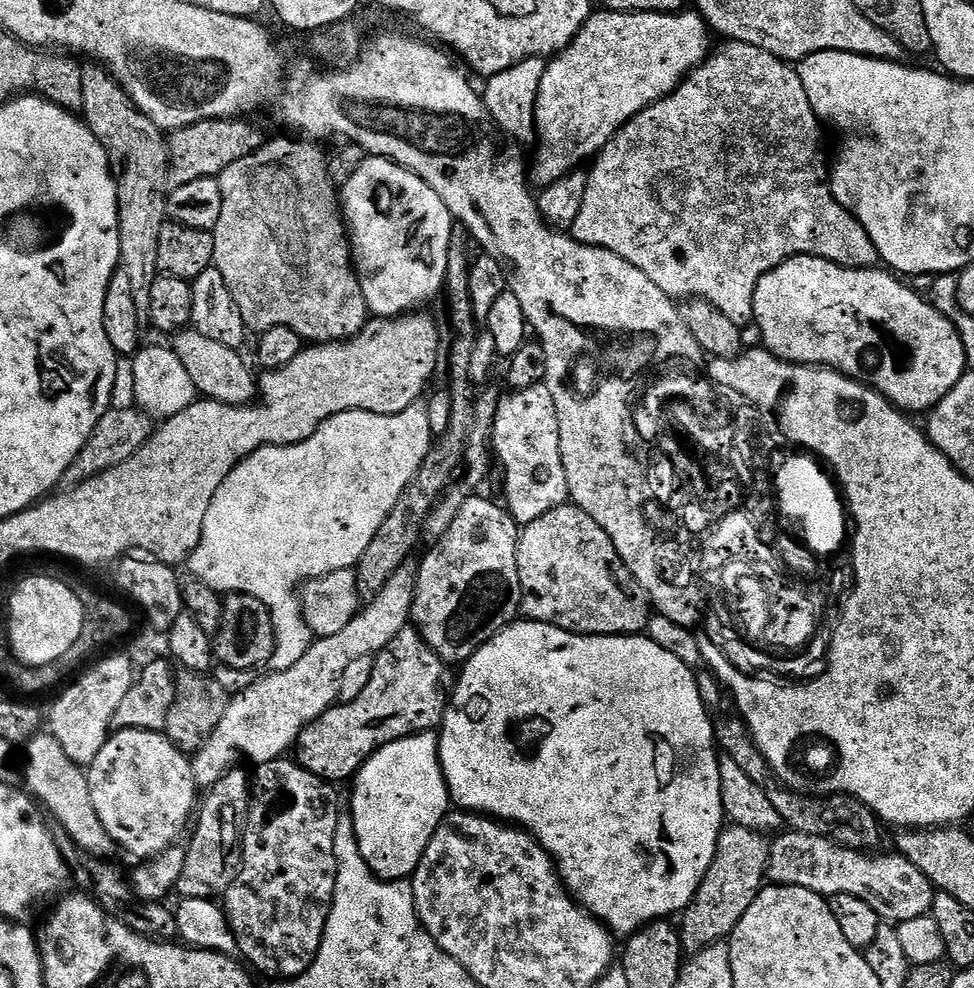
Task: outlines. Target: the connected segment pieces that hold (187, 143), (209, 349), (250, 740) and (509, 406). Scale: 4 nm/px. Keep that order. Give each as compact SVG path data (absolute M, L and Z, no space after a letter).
M248 118L230 120L203 120L194 126L177 128L167 133L168 171L173 185L186 182L198 182L198 178L216 178L238 158L254 154L266 142L263 136Z
M189 326L183 332L177 332L171 337L170 347L176 352L178 358L182 360L186 370L193 379L197 393L201 397L209 400L217 400L223 404L251 404L258 396L258 380L250 369L244 365L244 360L240 357L241 353L230 346L222 346L219 342L213 342L210 338L206 338L202 334L198 334L196 329Z
M411 563L402 565L398 571L390 574L390 582L386 582L386 586L382 586L382 594L367 601L356 613L350 626L346 626L346 630L342 630L338 634L313 639L306 654L302 654L302 658L298 658L298 662L294 662L294 666L281 672L269 671L268 676L254 681L253 684L246 685L237 696L235 693L229 699L226 714L222 716L222 722L218 722L214 734L210 734L207 742L194 753L192 773L197 785L204 790L212 789L220 776L244 762L240 760L249 760L252 766L259 766L271 760L281 759L287 753L284 751L287 748L289 751L295 745L302 729L318 719L323 712L340 700L340 683L342 682L342 674L346 674L347 668L354 662L358 662L358 658L379 656L380 651L388 648L391 640L400 631L409 627L412 618L412 603L416 593L416 573L417 569Z
M541 382L528 388L515 389L501 397L492 428L492 446L506 474L504 502L517 525L534 522L534 518L540 518L569 501L557 411L547 384Z

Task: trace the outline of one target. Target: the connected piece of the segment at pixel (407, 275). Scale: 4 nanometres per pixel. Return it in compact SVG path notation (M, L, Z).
M369 155L342 187L342 211L352 245L356 277L360 279L362 294L373 317L402 316L441 295L454 221L442 198L438 198L423 178L385 156Z

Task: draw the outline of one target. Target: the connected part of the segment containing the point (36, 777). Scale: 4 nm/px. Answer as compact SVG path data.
M51 734L33 736L26 745L26 751L28 761L24 764L24 780L28 783L26 786L31 795L46 809L47 815L53 821L57 820L55 823L64 828L66 834L70 834L72 841L83 853L88 855L89 852L90 855L96 856L92 858L111 857L108 855L114 850L117 851L118 845L110 838L106 826L102 826L98 813L94 810L87 771L69 758L66 750L58 746Z

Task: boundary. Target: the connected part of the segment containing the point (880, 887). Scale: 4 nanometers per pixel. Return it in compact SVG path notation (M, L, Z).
M791 830L781 831L775 839L771 841L767 874L767 879L773 885L781 888L805 888L825 898L854 894L854 898L862 898L866 906L873 908L880 915L881 921L894 925L931 913L937 889L926 878L926 874L922 874L922 870L918 870L918 866L914 866L914 862L910 862L905 856L876 856L880 854L846 848L829 840L827 836Z

